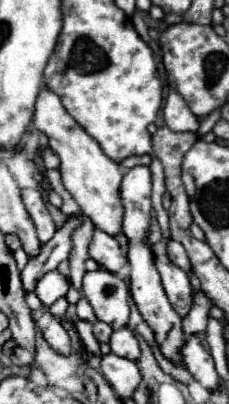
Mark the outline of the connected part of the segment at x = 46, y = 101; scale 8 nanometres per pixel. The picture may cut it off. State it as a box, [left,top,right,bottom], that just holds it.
[33,91,123,237]

